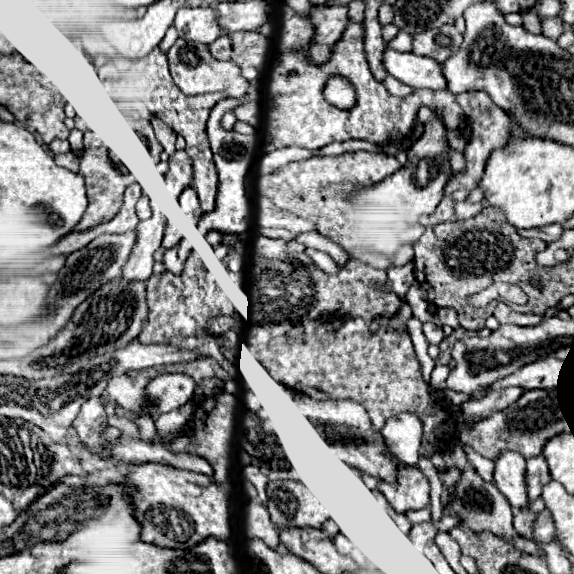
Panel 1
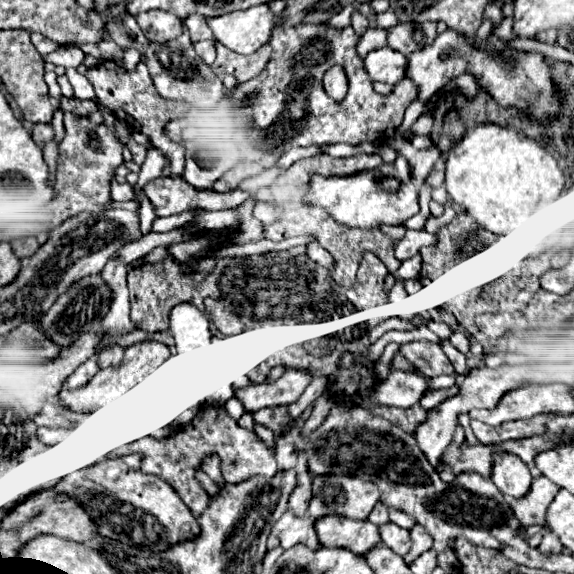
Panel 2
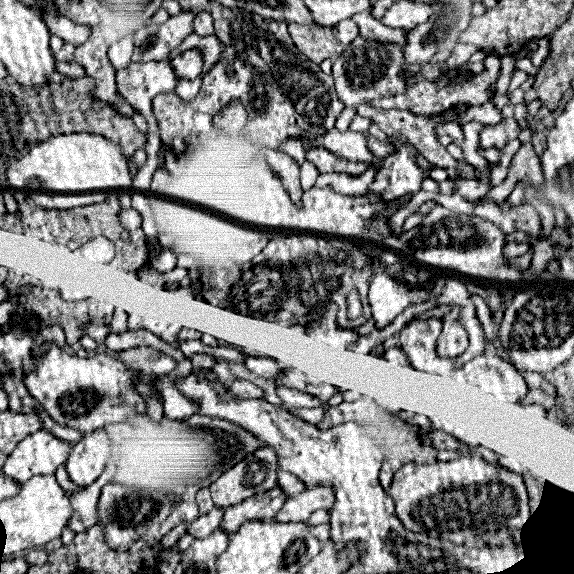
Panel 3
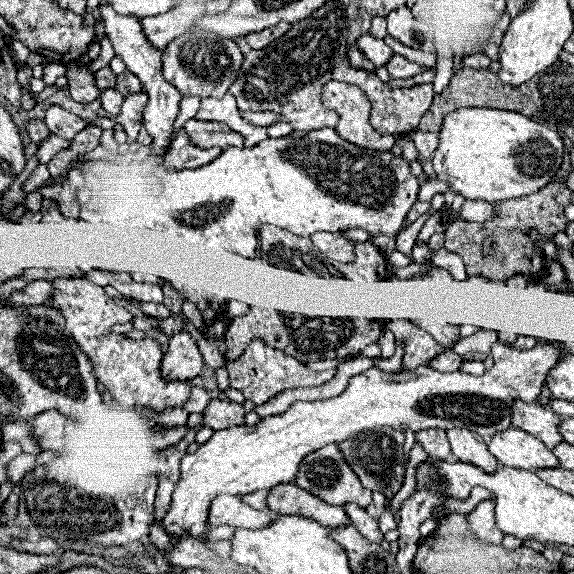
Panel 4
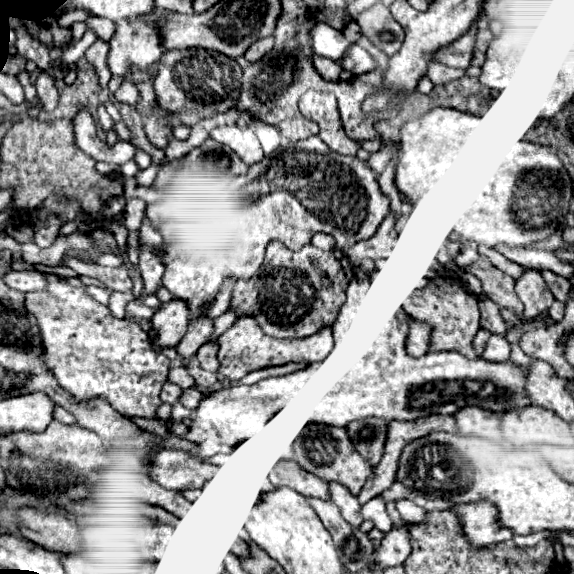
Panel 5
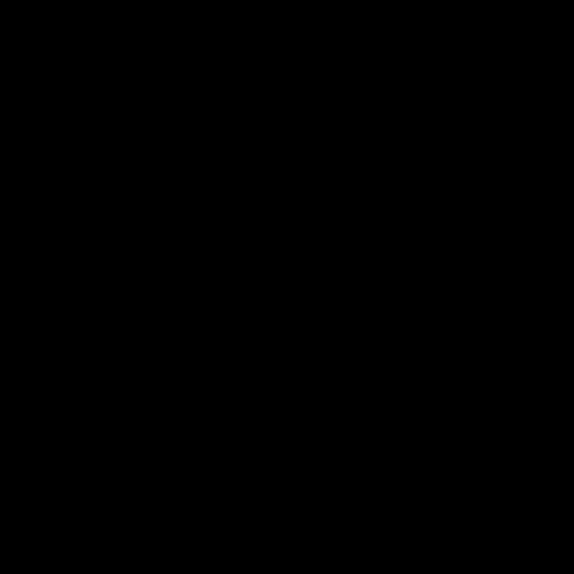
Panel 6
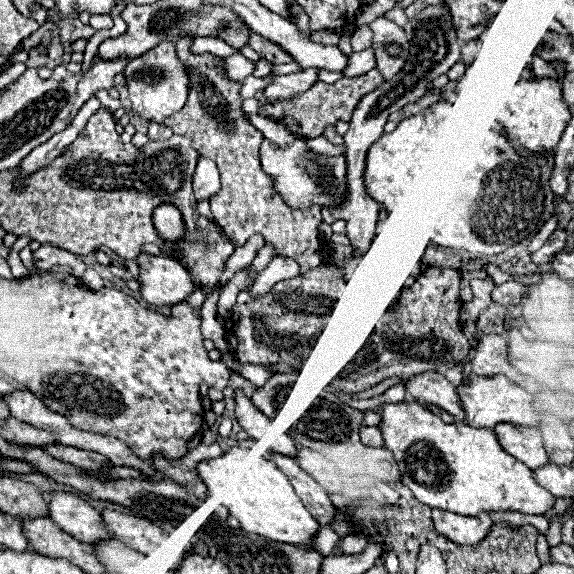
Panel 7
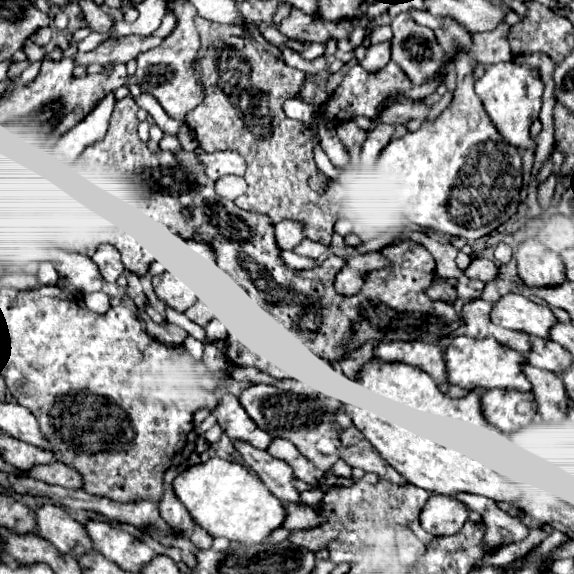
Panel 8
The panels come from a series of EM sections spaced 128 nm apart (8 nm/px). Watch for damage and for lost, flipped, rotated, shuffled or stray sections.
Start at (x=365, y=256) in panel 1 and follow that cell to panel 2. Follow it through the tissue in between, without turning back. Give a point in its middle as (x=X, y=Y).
(x=347, y=246)

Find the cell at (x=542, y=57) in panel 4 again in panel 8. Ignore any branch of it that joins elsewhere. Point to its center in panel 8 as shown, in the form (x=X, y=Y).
(x=514, y=95)

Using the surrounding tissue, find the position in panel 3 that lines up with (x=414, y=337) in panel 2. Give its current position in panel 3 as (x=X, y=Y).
(x=165, y=337)

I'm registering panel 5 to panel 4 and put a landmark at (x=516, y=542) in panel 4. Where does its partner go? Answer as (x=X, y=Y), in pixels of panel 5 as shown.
(x=532, y=535)

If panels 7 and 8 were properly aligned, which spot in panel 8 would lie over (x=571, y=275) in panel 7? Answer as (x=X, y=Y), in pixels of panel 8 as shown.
(x=564, y=255)

